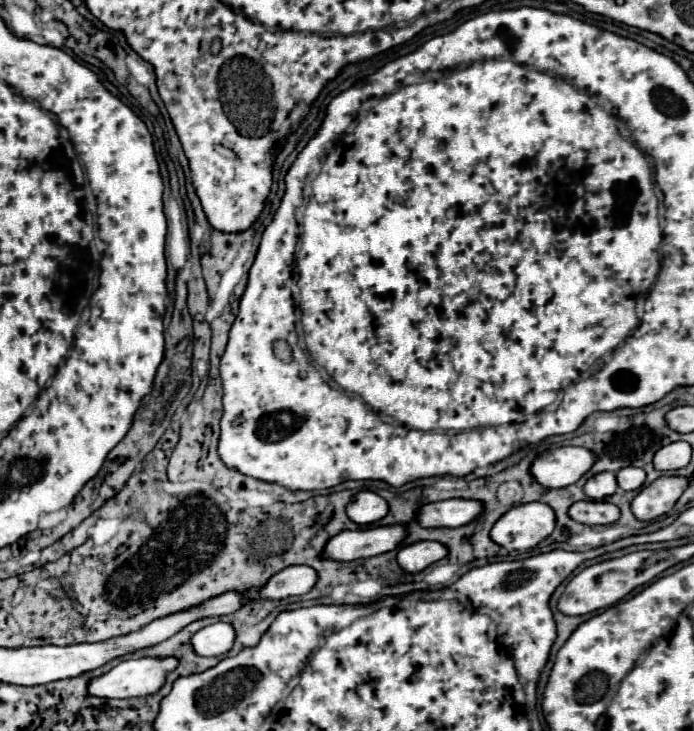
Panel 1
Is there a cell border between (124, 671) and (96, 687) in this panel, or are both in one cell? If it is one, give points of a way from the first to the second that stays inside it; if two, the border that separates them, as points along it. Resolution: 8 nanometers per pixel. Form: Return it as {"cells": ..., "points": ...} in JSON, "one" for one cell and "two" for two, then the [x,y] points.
{"cells":"one","points":[[110,680]]}

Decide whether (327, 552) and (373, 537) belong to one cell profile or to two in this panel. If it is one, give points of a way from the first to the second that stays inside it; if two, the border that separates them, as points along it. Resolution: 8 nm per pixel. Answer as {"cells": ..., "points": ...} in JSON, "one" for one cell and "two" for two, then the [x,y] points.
{"cells":"one","points":[[350,541]]}

